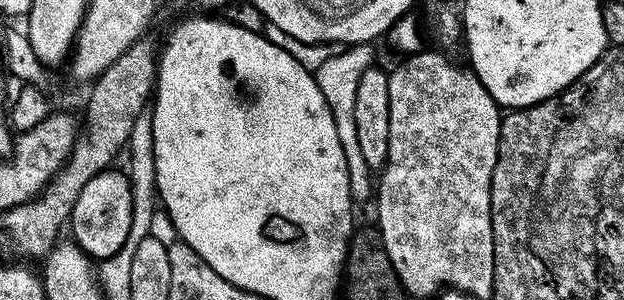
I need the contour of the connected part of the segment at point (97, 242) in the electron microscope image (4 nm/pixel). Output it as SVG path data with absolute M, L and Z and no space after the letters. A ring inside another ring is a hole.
M105 170L90 178L74 202L70 236L89 258L107 258L118 254L130 234L132 221L132 182L127 175Z

